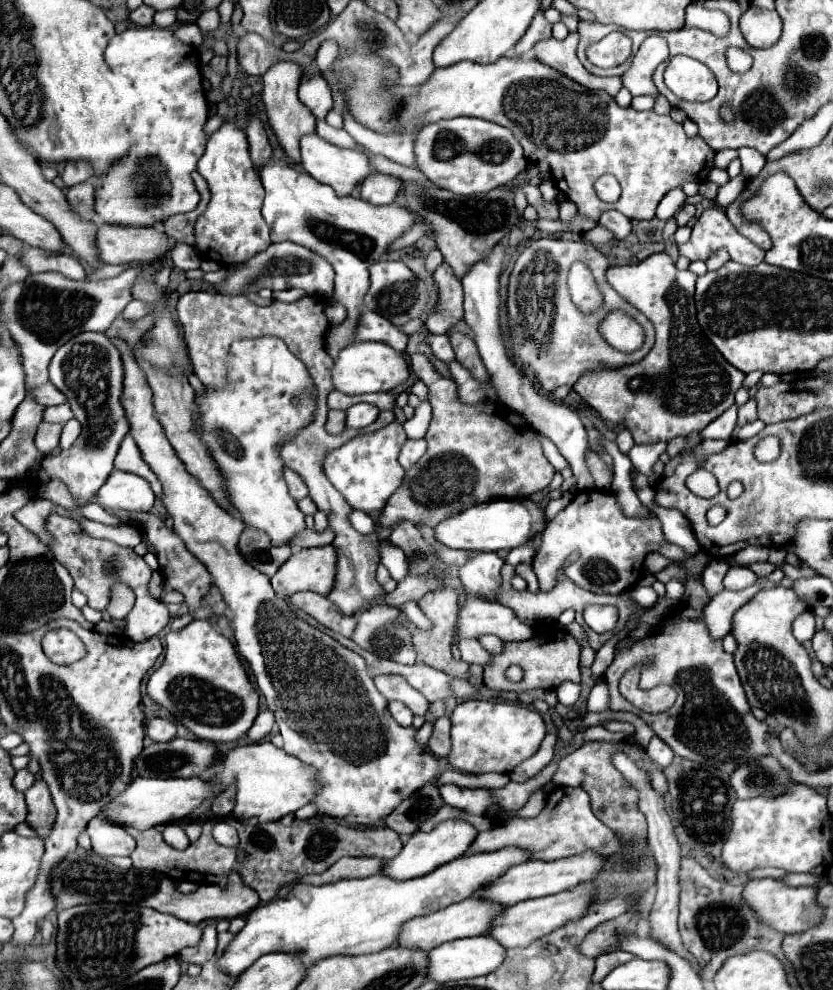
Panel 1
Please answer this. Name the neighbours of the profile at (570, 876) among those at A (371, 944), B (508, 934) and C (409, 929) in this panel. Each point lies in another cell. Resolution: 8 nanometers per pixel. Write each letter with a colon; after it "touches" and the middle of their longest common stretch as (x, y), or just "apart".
A: touches (499, 875)
B: touches (546, 895)
C: touches (488, 901)

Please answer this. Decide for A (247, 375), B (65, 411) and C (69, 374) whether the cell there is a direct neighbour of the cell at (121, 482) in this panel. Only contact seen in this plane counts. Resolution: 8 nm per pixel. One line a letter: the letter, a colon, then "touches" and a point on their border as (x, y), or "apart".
A: apart
B: apart
C: touches (105, 481)

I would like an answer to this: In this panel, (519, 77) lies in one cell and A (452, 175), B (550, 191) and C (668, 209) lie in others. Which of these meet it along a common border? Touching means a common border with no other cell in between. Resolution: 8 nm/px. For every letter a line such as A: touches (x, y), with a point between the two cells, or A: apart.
A: touches (488, 121)
B: touches (555, 183)
C: touches (663, 197)

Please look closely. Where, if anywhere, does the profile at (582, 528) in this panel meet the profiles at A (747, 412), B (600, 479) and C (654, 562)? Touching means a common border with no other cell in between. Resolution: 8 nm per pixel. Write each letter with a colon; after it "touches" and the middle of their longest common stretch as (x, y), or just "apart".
A: apart
B: touches (601, 489)
C: touches (644, 559)

